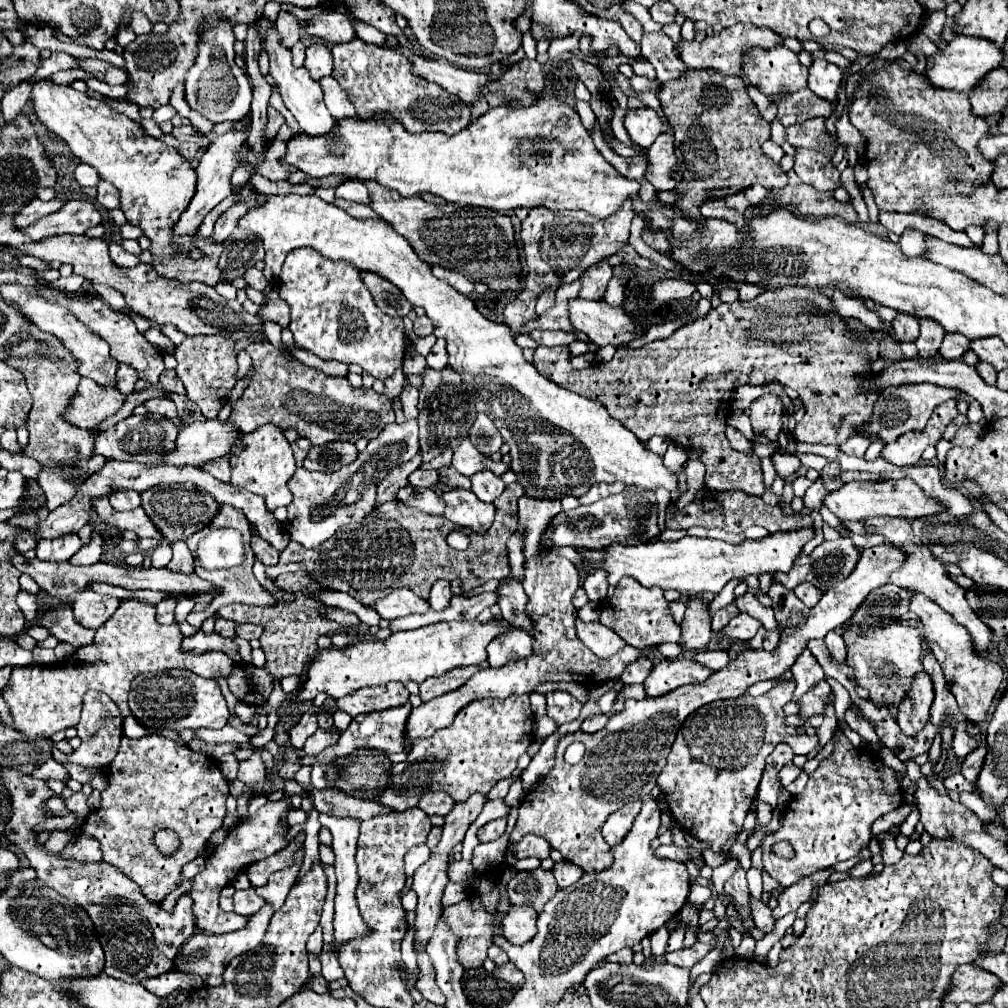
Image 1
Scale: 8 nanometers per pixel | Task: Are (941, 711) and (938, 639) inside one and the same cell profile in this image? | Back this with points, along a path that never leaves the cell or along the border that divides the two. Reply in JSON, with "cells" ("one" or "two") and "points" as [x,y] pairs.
{"cells":"two","points":[[929,651],[934,654],[937,662],[942,666],[947,686],[954,694],[960,709],[966,715],[967,721]]}

